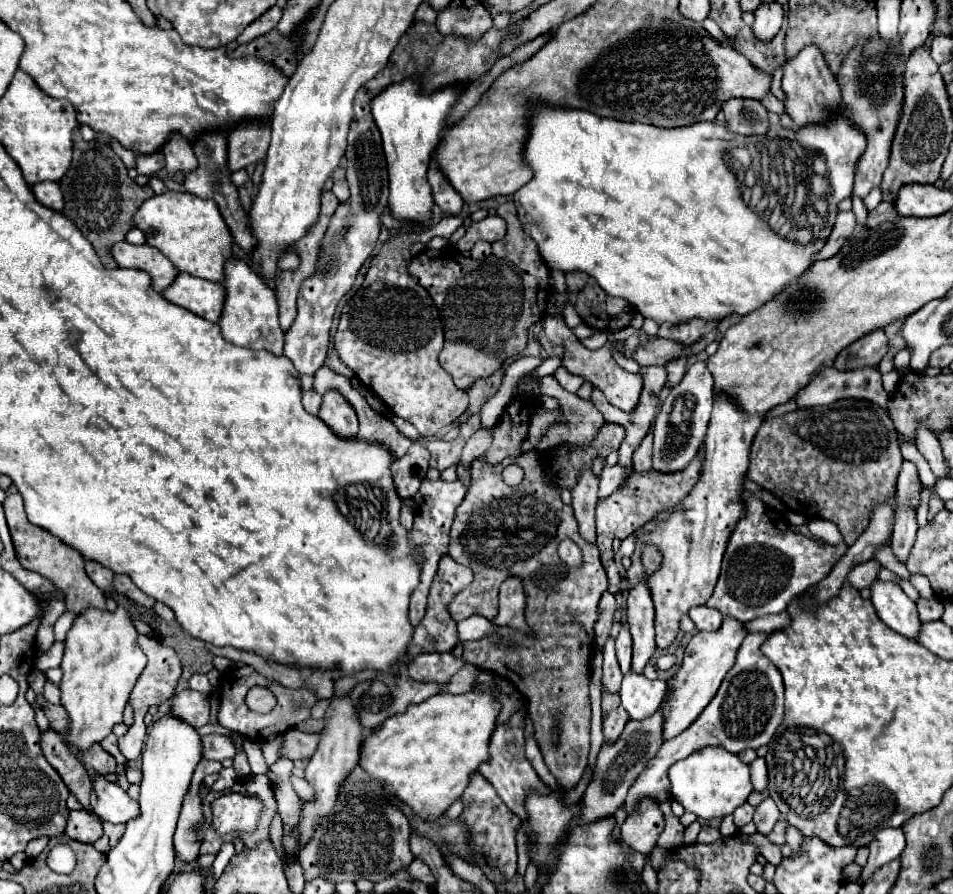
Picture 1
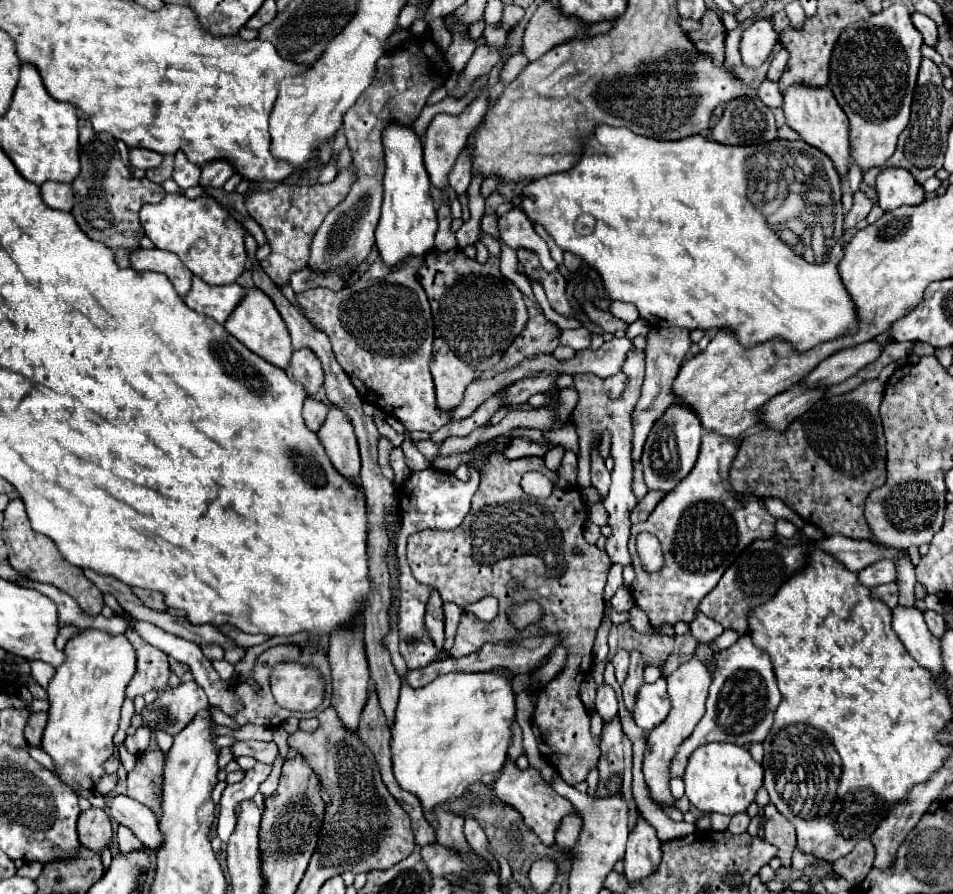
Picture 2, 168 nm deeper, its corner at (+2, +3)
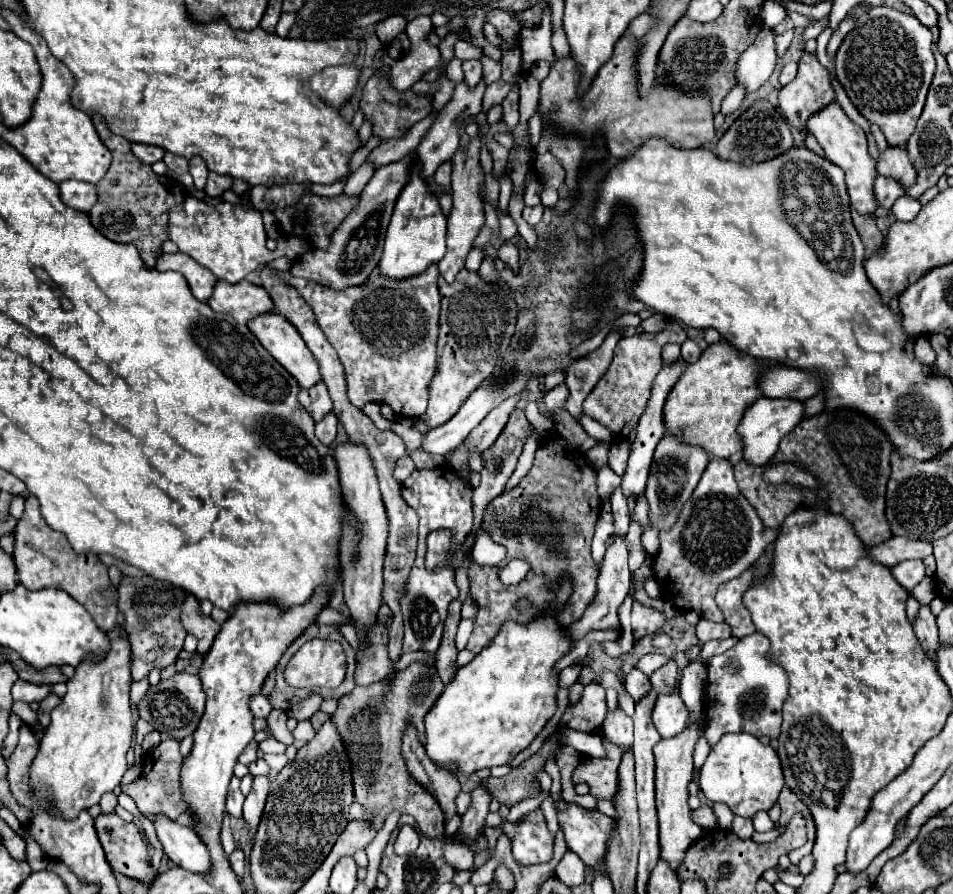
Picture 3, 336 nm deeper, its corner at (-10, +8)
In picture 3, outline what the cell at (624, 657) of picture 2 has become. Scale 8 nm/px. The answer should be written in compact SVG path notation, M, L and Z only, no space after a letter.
M633 666L625 678L625 688L633 696L633 700L639 700L639 696L643 696L643 692L647 692L647 688L651 688L651 684L649 684L649 678L639 668Z

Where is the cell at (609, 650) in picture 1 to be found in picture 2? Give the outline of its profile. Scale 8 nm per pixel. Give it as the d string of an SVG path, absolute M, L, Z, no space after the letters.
M603 683L603 687L597 689L597 701L595 701L595 711L601 715L603 723L613 721L617 717L617 697L615 691Z

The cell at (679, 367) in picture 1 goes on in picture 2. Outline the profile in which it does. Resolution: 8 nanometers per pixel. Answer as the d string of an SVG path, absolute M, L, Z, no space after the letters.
M651 329L649 335L647 335L647 343L649 343L647 351L645 351L645 355L647 355L647 375L645 375L645 381L643 381L643 387L641 387L641 397L639 397L635 411L633 411L633 439L631 439L633 465L635 465L635 461L641 459L641 451L643 451L643 445L645 445L645 439L647 439L651 427L661 417L661 413L665 413L665 409L673 403L671 385L673 385L673 381L679 373L679 367L683 363L685 353L691 347L691 339L689 339L687 329Z

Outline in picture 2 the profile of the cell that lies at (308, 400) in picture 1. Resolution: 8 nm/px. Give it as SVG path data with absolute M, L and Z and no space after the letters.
M307 397L305 399L305 407L303 407L303 417L305 417L305 425L311 429L311 431L319 431L319 427L323 425L325 417L327 417L327 405L323 405L321 401L313 399L313 397Z

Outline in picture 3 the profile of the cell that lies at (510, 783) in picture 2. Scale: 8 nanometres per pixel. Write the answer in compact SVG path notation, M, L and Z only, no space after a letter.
M555 800L555 808L569 850L573 850L585 864L597 864L603 858L613 820L599 810L587 810L565 800Z

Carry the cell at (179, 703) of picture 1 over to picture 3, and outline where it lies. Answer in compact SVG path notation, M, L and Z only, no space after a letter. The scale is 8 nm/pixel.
M181 672L169 680L161 680L157 686L151 686L147 696L139 702L137 710L139 710L139 716L143 720L147 720L155 730L159 730L175 740L181 740L181 738L193 734L195 728L199 726L199 720L205 710L205 698L207 696L203 692L201 678L195 674L189 674L189 672Z

